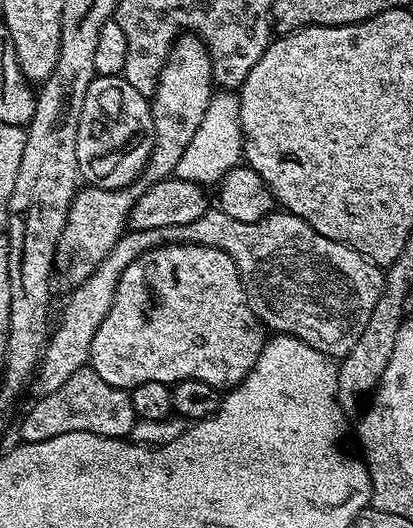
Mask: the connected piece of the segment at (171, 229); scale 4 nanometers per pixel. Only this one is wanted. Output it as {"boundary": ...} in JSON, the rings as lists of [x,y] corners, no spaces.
{"boundary":[[[210,210],[203,214],[203,218],[195,218],[195,222],[187,222],[187,226],[167,226],[159,230],[139,230],[138,232],[129,230],[119,238],[119,242],[115,244],[111,254],[107,254],[107,258],[103,258],[103,262],[99,262],[99,266],[91,274],[91,278],[87,278],[82,284],[76,285],[70,291],[73,293],[70,294],[69,301],[66,302],[65,309],[61,312],[61,321],[58,324],[56,321],[55,327],[50,331],[49,340],[45,343],[45,353],[41,356],[41,365],[37,368],[37,375],[32,381],[31,392],[34,392],[32,394],[34,397],[40,398],[47,394],[55,394],[55,390],[59,390],[59,386],[63,386],[63,382],[67,382],[67,378],[71,378],[71,374],[75,374],[79,369],[88,365],[91,338],[95,338],[95,330],[99,330],[99,326],[103,326],[103,318],[107,318],[107,314],[111,310],[111,302],[115,302],[115,290],[119,286],[119,278],[123,274],[123,270],[127,270],[127,266],[131,266],[131,262],[135,262],[135,258],[139,258],[147,250],[161,247],[162,244],[202,244],[203,246],[211,246],[212,248],[223,250],[235,262],[235,266],[241,275],[241,280],[245,283],[245,294],[249,298],[249,305],[253,307],[253,312],[266,329],[272,330],[277,334],[299,338],[303,342],[307,342],[307,346],[315,346],[315,350],[319,350],[323,354],[334,358],[345,356],[355,347],[355,342],[359,342],[359,337],[363,335],[363,330],[367,330],[367,321],[371,319],[371,310],[375,310],[375,302],[379,302],[380,292],[384,289],[385,284],[386,273],[378,265],[373,264],[367,259],[366,256],[359,255],[355,250],[351,250],[345,244],[335,242],[331,238],[323,238],[323,234],[319,234],[314,228],[307,226],[307,222],[303,222],[303,218],[293,216],[290,212],[284,210],[274,210],[269,215],[264,216],[259,222],[235,222],[235,218],[231,218],[231,214],[220,210]]]}

